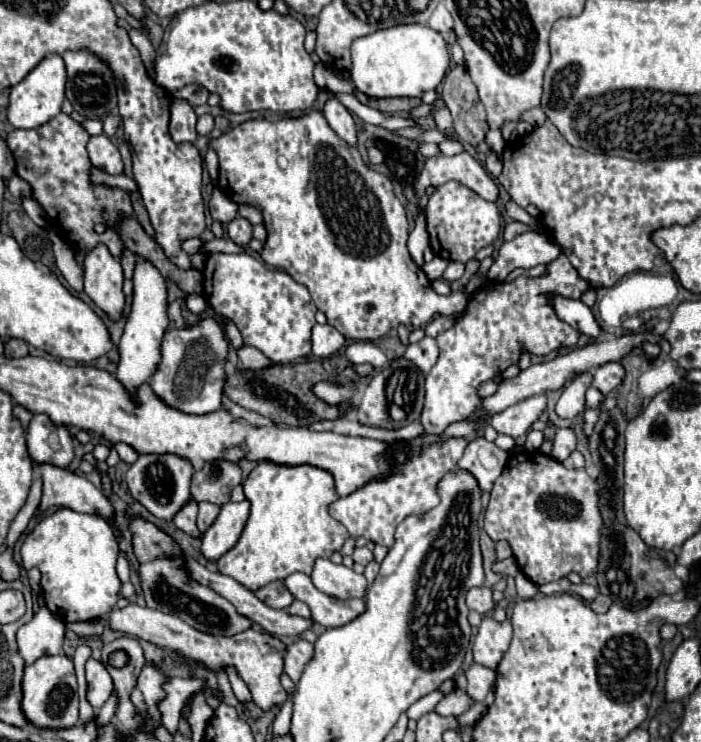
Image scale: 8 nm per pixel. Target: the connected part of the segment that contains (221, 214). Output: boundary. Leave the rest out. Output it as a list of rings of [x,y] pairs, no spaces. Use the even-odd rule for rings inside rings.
[[[214,190],[208,208],[210,208],[212,218],[216,222],[220,222],[222,226],[230,224],[236,218],[236,214],[238,214],[238,204],[234,204],[230,198],[226,198],[220,190]]]

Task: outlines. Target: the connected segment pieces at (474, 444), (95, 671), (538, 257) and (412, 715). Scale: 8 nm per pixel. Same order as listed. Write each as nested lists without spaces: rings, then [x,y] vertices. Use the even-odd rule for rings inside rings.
[[[474,438],[466,446],[464,456],[458,462],[458,468],[470,472],[476,478],[482,492],[490,492],[496,478],[502,474],[508,458],[510,452],[500,450],[494,442],[488,442],[486,438]]]
[[[94,658],[86,662],[86,680],[88,680],[88,702],[94,708],[102,708],[102,704],[110,698],[114,686],[106,666]]]
[[[524,232],[512,242],[504,242],[498,250],[498,258],[488,270],[492,282],[504,282],[514,268],[534,268],[538,264],[550,264],[562,254],[556,240],[538,232]]]
[[[436,690],[436,692],[430,692],[426,694],[424,698],[420,698],[418,702],[414,702],[410,708],[408,708],[408,718],[413,720],[418,720],[422,714],[426,712],[432,712],[436,708],[436,704],[442,700],[442,694]]]

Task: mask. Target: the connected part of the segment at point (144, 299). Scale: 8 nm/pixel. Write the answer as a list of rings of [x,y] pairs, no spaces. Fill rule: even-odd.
[[[138,262],[136,270],[134,270],[134,302],[132,302],[132,312],[130,312],[126,326],[124,326],[124,334],[118,344],[120,362],[118,362],[118,372],[116,372],[116,378],[130,392],[134,392],[140,384],[148,382],[150,374],[158,366],[160,340],[162,340],[164,330],[168,328],[166,306],[168,306],[168,302],[166,302],[164,278],[150,262]]]

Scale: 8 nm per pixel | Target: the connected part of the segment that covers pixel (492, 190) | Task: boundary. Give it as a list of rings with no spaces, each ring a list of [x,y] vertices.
[[[462,152],[452,158],[434,158],[426,160],[422,172],[416,178],[416,194],[422,196],[428,186],[442,186],[448,180],[456,180],[488,202],[498,200],[498,186],[468,152]]]

